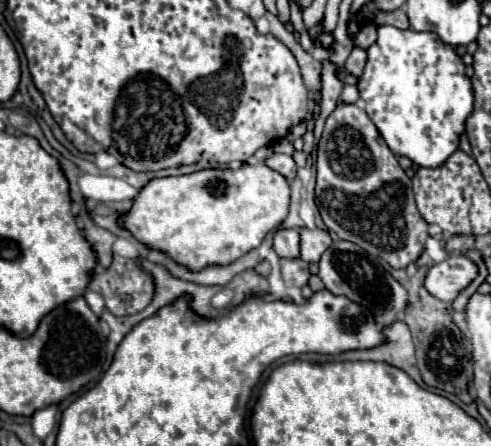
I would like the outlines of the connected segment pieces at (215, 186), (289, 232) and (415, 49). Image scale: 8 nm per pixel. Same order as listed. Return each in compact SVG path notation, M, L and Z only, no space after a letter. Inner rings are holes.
M265 163L241 165L241 169L203 169L191 175L151 179L141 187L131 209L121 217L121 225L133 233L143 245L165 249L173 261L181 261L187 269L205 269L205 265L229 265L243 257L247 251L261 245L263 237L277 229L287 217L289 209L289 183L283 175L269 169Z
M281 229L275 233L273 249L279 257L285 259L297 259L299 253L299 233L295 229Z
M379 25L377 31L379 37L367 49L369 59L357 83L361 99L365 101L365 111L395 155L405 155L419 167L435 169L459 149L459 131L465 131L465 119L473 111L473 89L471 81L465 77L465 65L455 49L443 43L435 33L403 31L393 25Z

